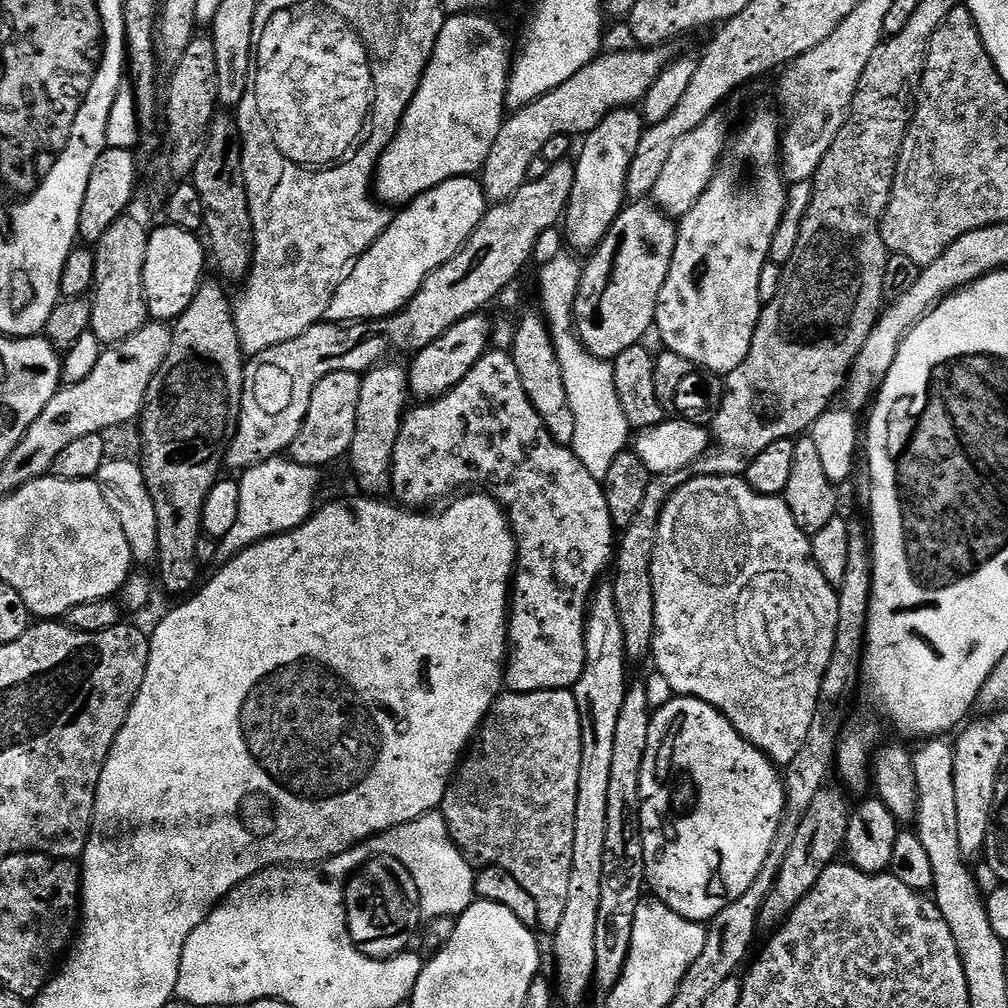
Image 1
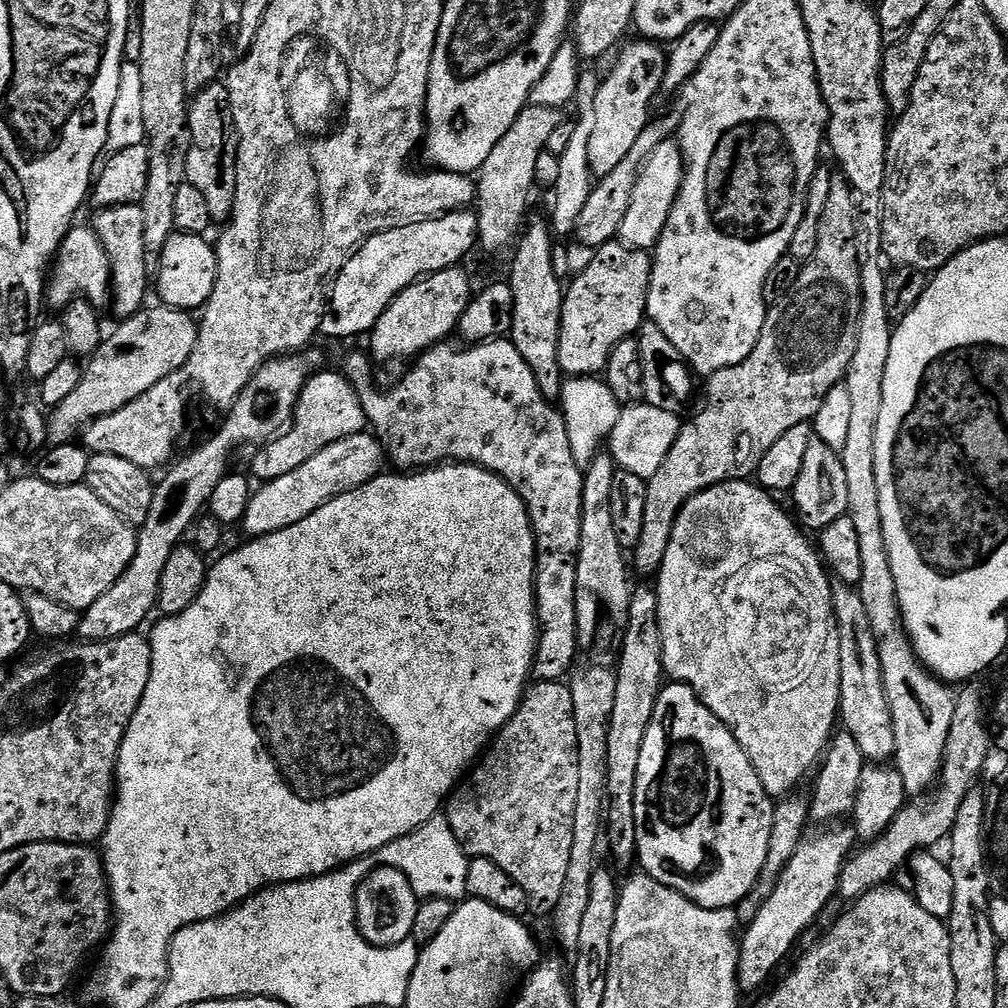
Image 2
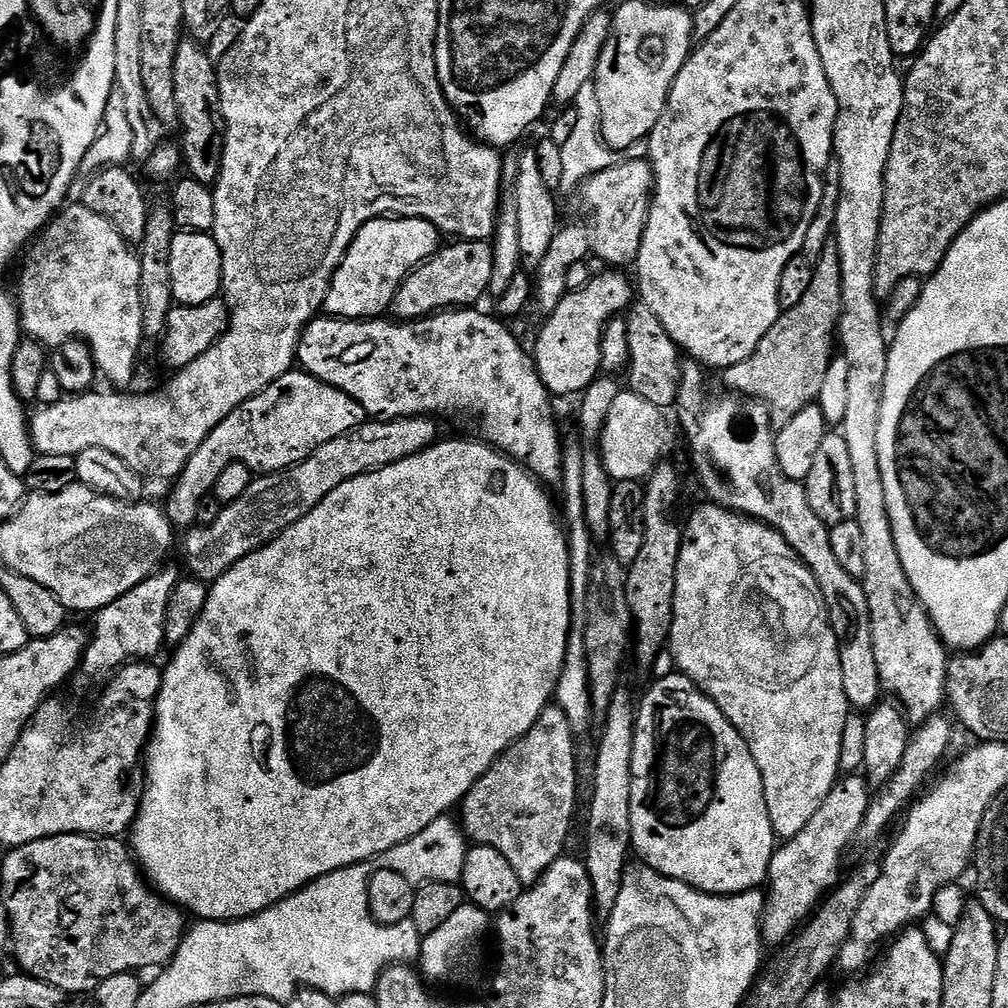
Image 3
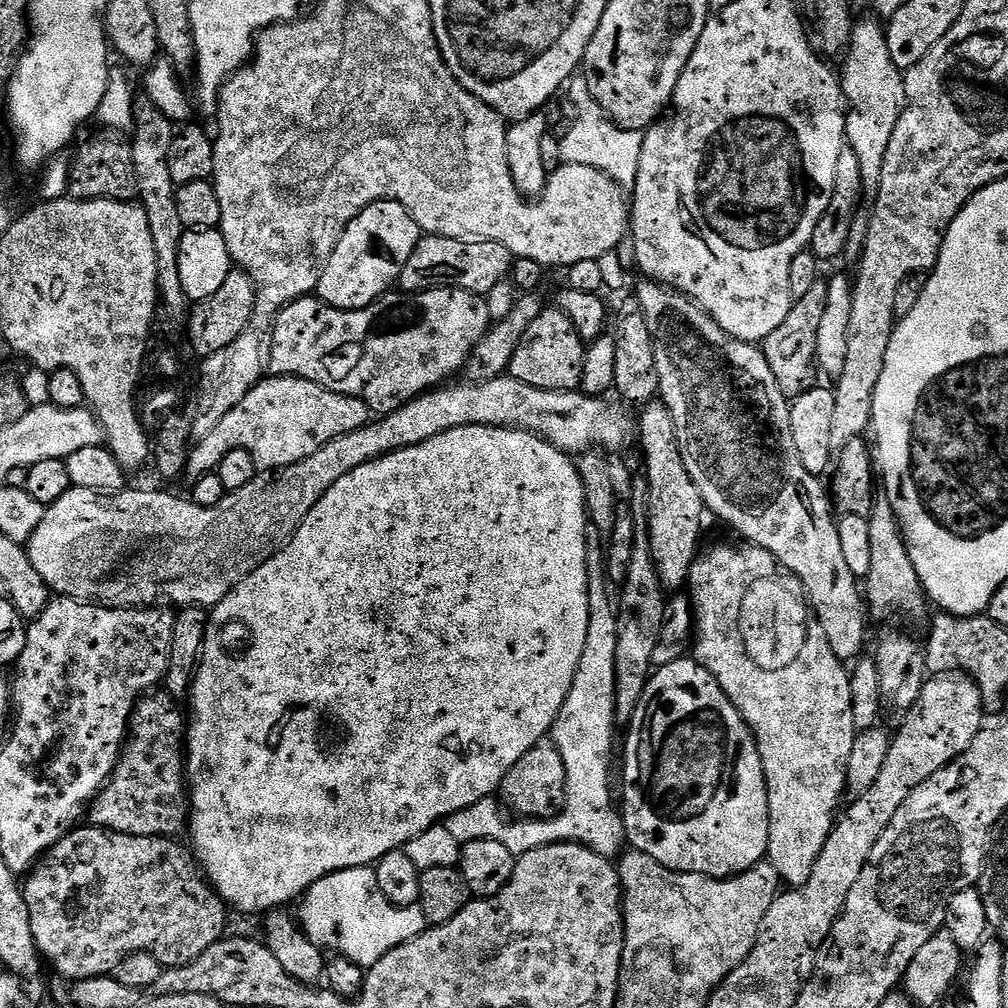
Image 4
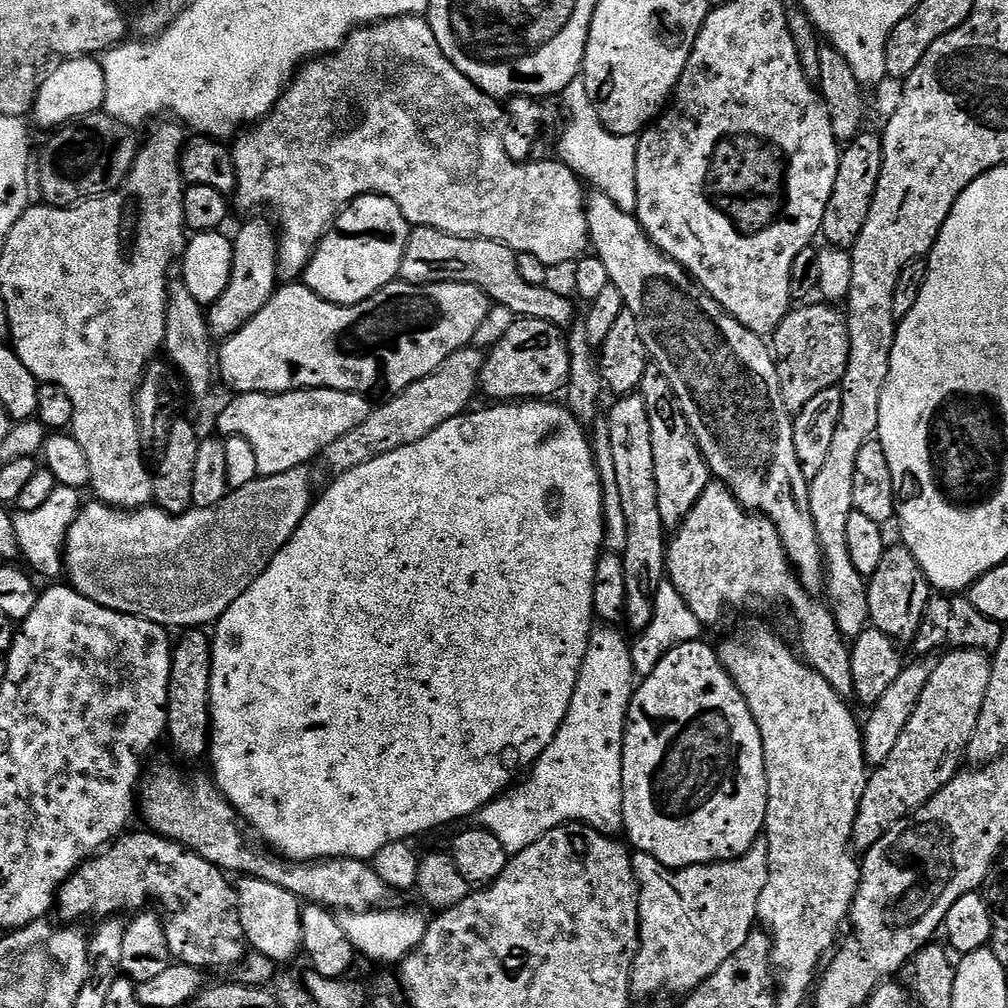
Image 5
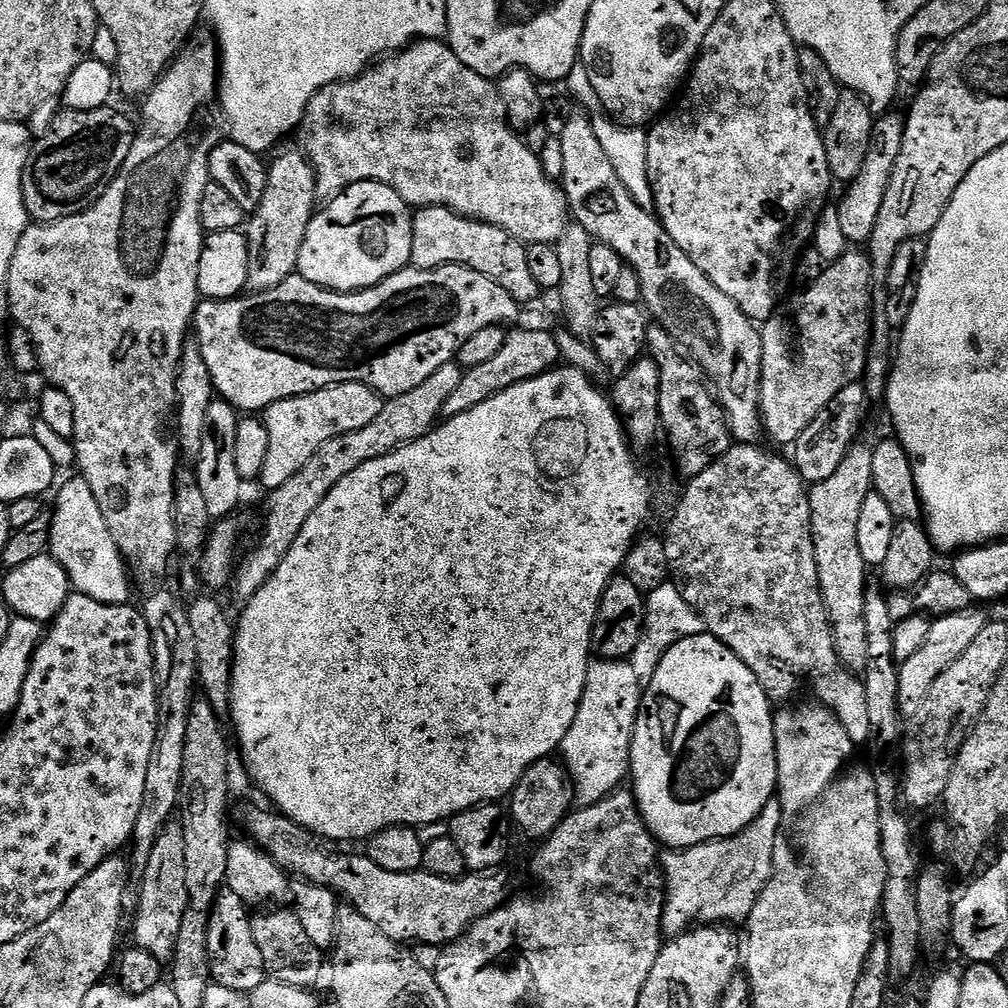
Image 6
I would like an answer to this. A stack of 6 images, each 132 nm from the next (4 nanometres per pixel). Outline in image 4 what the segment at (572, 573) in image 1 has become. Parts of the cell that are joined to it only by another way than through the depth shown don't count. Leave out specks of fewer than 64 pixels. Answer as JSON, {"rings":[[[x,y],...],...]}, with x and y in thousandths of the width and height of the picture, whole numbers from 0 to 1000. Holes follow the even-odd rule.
{"rings":[[[428,286],[422,290],[414,290],[406,293],[405,298],[396,298],[390,292],[382,292],[377,297],[372,298],[367,304],[356,306],[350,310],[341,310],[337,306],[327,306],[320,298],[313,293],[301,294],[299,298],[293,298],[291,302],[284,302],[282,307],[276,311],[272,320],[269,322],[270,341],[264,345],[264,365],[271,373],[295,373],[301,377],[312,379],[328,389],[334,389],[340,393],[350,393],[355,395],[365,404],[366,410],[385,413],[391,407],[395,407],[401,401],[405,401],[414,393],[420,393],[422,390],[433,387],[441,379],[447,378],[452,368],[459,366],[464,360],[464,352],[468,350],[469,343],[474,340],[481,331],[484,330],[486,318],[484,316],[484,300],[479,294],[472,294],[462,288],[453,286]]]}

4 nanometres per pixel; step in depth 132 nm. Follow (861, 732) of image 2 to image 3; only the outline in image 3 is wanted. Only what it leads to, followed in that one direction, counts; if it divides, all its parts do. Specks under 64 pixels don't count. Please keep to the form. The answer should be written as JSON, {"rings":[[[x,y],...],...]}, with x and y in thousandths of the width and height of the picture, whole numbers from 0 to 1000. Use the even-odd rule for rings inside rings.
{"rings":[[[689,359],[678,362],[673,406],[675,405],[675,417],[679,420],[679,429],[683,432],[683,448],[687,451],[687,460],[694,471],[694,480],[698,483],[699,490],[702,491],[699,493],[705,499],[715,500],[717,504],[732,508],[735,512],[753,516],[772,530],[776,530],[776,534],[780,534],[790,555],[806,566],[813,582],[821,606],[821,619],[831,633],[835,657],[835,685],[839,685],[842,699],[849,704],[868,702],[875,690],[875,680],[871,669],[871,657],[867,657],[863,601],[856,578],[850,572],[839,569],[839,565],[835,565],[834,560],[831,559],[831,554],[827,554],[827,542],[823,542],[822,521],[817,520],[815,514],[812,514],[812,510],[808,510],[797,479],[780,474],[780,470],[776,470],[770,453],[770,429],[763,402],[749,395],[738,395],[733,398],[734,409],[726,401],[714,401],[711,405],[706,405],[705,399],[702,398],[702,385],[698,382],[698,372],[699,366]]]}

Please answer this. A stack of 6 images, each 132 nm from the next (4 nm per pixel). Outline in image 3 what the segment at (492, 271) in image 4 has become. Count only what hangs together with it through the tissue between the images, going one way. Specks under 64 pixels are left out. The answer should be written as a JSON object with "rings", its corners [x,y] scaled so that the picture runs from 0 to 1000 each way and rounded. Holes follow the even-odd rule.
{"rings":[[[456,238],[438,245],[426,258],[407,271],[391,292],[388,313],[394,318],[420,317],[434,310],[451,307],[453,304],[472,304],[482,294],[486,284],[486,272],[490,268],[488,244],[483,238]]]}

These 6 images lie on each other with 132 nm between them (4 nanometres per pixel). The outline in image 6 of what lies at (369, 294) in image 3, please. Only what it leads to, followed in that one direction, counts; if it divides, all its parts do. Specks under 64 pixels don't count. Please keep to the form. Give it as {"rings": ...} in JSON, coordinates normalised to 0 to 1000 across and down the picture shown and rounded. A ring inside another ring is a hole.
{"rings":[[[355,181],[311,213],[296,252],[294,270],[329,290],[358,290],[406,265],[410,211],[404,200],[379,181]]]}

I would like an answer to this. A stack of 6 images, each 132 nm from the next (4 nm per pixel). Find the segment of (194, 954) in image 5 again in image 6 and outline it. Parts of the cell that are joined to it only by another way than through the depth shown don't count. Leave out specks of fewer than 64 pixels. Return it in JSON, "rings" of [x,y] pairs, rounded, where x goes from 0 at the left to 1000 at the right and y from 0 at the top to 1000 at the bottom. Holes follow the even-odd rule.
{"rings":[[[222,883],[215,888],[214,895],[210,898],[210,904],[206,910],[206,946],[209,949],[209,971],[228,982],[245,986],[252,982],[252,978],[258,977],[264,971],[260,945],[256,943],[256,935],[252,935],[248,901],[236,891],[236,887]]]}

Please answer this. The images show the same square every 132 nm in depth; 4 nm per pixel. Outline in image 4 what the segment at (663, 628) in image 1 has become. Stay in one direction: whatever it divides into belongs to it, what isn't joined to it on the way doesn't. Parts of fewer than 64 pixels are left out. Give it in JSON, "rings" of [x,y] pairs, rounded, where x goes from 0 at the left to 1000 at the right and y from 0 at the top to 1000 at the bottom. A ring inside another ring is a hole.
{"rings":[[[714,540],[711,544],[706,544],[702,549],[700,548],[691,551],[690,557],[687,559],[687,564],[683,570],[681,580],[682,586],[685,588],[685,598],[688,612],[688,643],[690,639],[688,654],[691,659],[696,660],[700,664],[703,672],[708,676],[709,682],[711,679],[722,689],[723,696],[734,705],[735,712],[742,717],[743,723],[741,722],[741,725],[744,727],[750,742],[754,745],[758,775],[762,781],[762,848],[760,853],[761,856],[769,861],[770,866],[774,868],[775,874],[781,875],[786,879],[793,879],[799,877],[802,873],[802,868],[806,866],[808,855],[827,820],[827,811],[834,801],[833,788],[837,788],[839,784],[841,749],[851,729],[849,713],[845,707],[845,676],[839,673],[839,667],[837,671],[836,663],[838,662],[831,658],[829,652],[824,649],[813,651],[813,645],[806,643],[802,647],[802,655],[794,655],[798,651],[798,646],[802,643],[804,603],[800,598],[799,592],[789,582],[786,584],[778,576],[780,574],[779,568],[775,566],[764,549],[757,548],[756,545],[749,542],[738,542],[738,545],[734,545],[725,544],[722,540]]]}

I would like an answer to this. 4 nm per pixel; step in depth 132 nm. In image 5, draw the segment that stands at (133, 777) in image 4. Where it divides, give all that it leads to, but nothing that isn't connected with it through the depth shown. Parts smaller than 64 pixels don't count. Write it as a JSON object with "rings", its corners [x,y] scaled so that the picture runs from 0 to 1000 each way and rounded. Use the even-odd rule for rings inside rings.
{"rings":[[[155,758],[151,763],[146,763],[145,769],[141,774],[141,781],[137,786],[137,806],[143,809],[143,813],[148,822],[154,825],[157,829],[163,829],[166,833],[175,833],[178,837],[182,837],[184,841],[188,841],[189,845],[195,845],[197,849],[200,851],[204,851],[204,855],[208,855],[212,859],[216,859],[217,861],[222,862],[223,866],[231,867],[230,865],[242,865],[238,867],[245,867],[246,869],[251,869],[252,871],[256,871],[257,873],[263,873],[264,875],[272,875],[272,879],[280,879],[280,883],[288,883],[288,887],[292,887],[298,894],[305,895],[306,897],[315,897],[320,901],[324,901],[326,903],[334,903],[333,901],[342,901],[345,904],[345,907],[360,907],[363,905],[368,905],[370,903],[377,903],[382,900],[381,897],[385,893],[385,888],[387,888],[387,882],[373,866],[372,860],[364,853],[352,853],[351,851],[347,851],[346,849],[336,849],[334,853],[312,853],[309,855],[295,855],[292,853],[284,853],[281,849],[267,843],[261,836],[253,835],[254,837],[249,837],[246,834],[247,826],[244,824],[243,814],[240,813],[237,806],[235,806],[234,801],[225,796],[217,796],[218,798],[201,798],[198,795],[198,790],[193,786],[192,783],[187,779],[187,774],[182,770],[181,767],[178,766],[177,763],[174,762],[171,758]]]}

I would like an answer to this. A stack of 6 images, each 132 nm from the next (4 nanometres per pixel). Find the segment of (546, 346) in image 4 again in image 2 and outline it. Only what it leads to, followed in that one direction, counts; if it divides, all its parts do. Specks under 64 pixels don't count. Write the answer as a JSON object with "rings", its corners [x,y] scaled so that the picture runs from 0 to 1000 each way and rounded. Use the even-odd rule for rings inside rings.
{"rings":[[[618,240],[591,247],[589,260],[566,275],[558,304],[554,335],[554,359],[561,374],[594,374],[609,351],[613,339],[630,334],[643,313],[643,289],[647,275],[647,254]]]}

